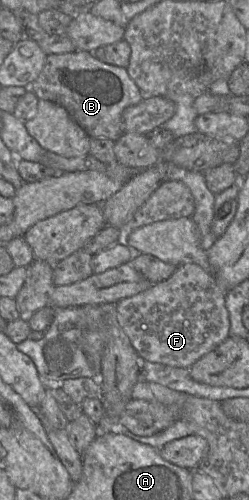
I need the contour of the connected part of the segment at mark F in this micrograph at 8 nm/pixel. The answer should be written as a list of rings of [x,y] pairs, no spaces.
[[[195,263],[177,266],[167,280],[146,291],[116,303],[118,322],[139,357],[145,361],[172,367],[190,368],[230,336],[230,322],[225,306],[225,293],[217,285],[213,273]]]

